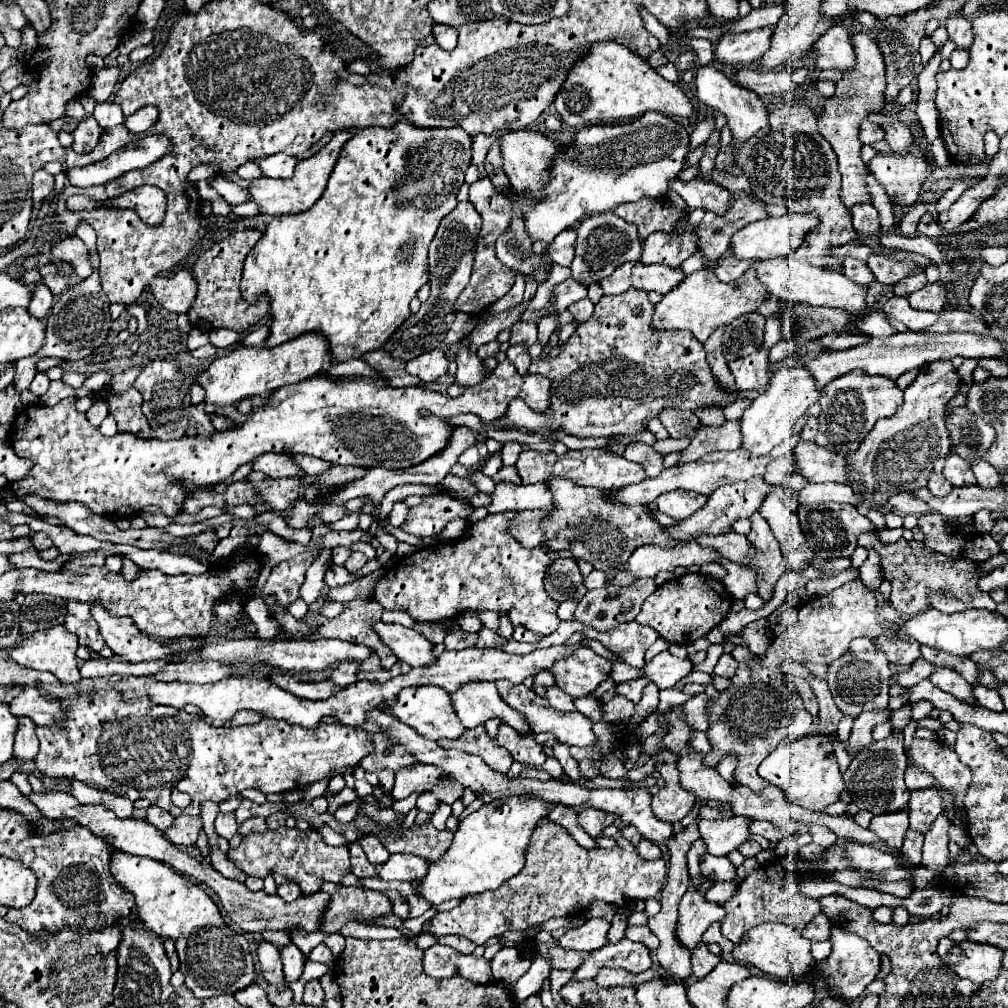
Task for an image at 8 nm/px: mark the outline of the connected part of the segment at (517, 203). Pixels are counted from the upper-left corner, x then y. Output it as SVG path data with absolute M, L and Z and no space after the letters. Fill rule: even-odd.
M646 112L646 116L642 116L630 124L586 126L580 132L576 132L572 142L556 152L554 164L550 166L550 180L542 188L540 198L532 198L526 192L516 192L512 188L510 188L510 196L506 196L504 192L498 192L494 188L494 184L490 184L488 176L478 178L474 184L470 184L470 202L482 216L482 232L480 232L480 240L476 246L476 258L474 258L474 268L472 268L468 288L464 288L460 292L454 308L460 312L468 312L468 314L480 314L482 310L486 310L490 304L494 304L498 298L502 298L512 288L514 272L496 258L494 242L496 242L498 234L502 234L510 226L514 212L522 212L530 240L532 242L542 240L544 248L548 248L562 230L572 228L584 214L590 216L590 214L610 212L622 202L636 202L644 196L648 196L648 198L664 196L668 192L668 180L676 178L678 172L684 168L686 154L688 154L688 132L684 128L680 128L680 124L666 114Z

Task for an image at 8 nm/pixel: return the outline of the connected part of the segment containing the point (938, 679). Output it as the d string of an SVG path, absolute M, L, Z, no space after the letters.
M936 668L936 670L928 676L928 680L930 680L934 686L938 686L940 690L956 696L958 700L964 700L964 702L968 702L968 704L976 704L976 700L972 698L972 686L970 686L958 672L954 672L954 670L950 670L950 668Z

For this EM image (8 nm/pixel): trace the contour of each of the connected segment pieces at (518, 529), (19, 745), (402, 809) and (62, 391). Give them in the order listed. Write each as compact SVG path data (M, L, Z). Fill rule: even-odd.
M524 510L518 512L514 520L510 520L510 534L522 540L524 548L534 548L544 542L544 532L540 530L538 522L544 516L542 510Z
M18 716L18 732L14 742L14 756L18 760L34 760L38 754L38 738L36 738L36 726L32 720L26 720Z
M412 793L403 800L394 801L392 804L392 809L397 813L404 813L403 815L407 815L410 810L416 806L416 800L418 796L418 793Z
M56 380L56 382L50 382L50 388L48 388L48 392L40 398L40 402L46 404L46 406L54 406L54 404L58 404L60 400L64 400L66 396L74 396L74 388L68 386L68 384L64 384L62 380Z

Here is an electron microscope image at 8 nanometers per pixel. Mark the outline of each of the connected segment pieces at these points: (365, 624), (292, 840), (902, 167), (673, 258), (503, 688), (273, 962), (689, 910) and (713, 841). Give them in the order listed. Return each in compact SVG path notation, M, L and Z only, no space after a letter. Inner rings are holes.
M370 596L370 598L356 598L354 602L346 604L346 610L334 618L328 620L324 616L318 616L316 632L308 638L338 638L338 640L354 640L356 644L366 644L376 650L376 654L382 660L382 668L390 670L396 664L396 656L390 648L380 644L380 638L376 632L372 632L370 622L380 620L384 608Z
M282 826L264 834L244 836L238 848L230 848L226 856L248 876L266 878L268 874L282 874L302 886L302 894L318 892L324 882L340 882L350 872L348 846L328 846L322 834L314 828L300 830Z
M918 146L910 154L878 154L868 168L888 192L892 204L902 210L916 204L920 186L930 176L928 158Z
M672 190L668 192L668 198L674 204L674 208L684 212L682 220L678 220L678 224L674 226L672 232L654 232L648 236L644 242L640 262L678 268L686 258L690 258L698 252L698 248L696 248L698 234L696 234L696 228L686 228L688 226L686 202Z
M498 680L496 682L496 688L498 688L498 694L502 696L502 700L506 700L506 704L514 710L518 710L524 718L526 718L526 724L530 724L530 730L534 734L540 734L540 732L552 732L560 742L568 744L568 746L592 746L596 742L596 736L592 732L592 720L588 720L584 714L580 712L560 712L560 710L554 710L546 698L538 696L534 690L526 688L524 684L510 684L506 680Z
M262 942L258 948L258 960L262 964L262 974L270 984L286 984L284 972L282 972L282 960L274 944Z
M700 876L700 886L690 886L690 890L684 894L684 898L680 900L680 926L676 930L678 940L686 946L686 948L694 948L700 940L704 930L716 922L722 920L724 916L724 908L716 902L708 902L706 900L706 892L714 886L714 878L712 876Z
M732 816L718 820L700 820L698 830L710 854L726 856L750 838L750 824L752 818L748 816Z

